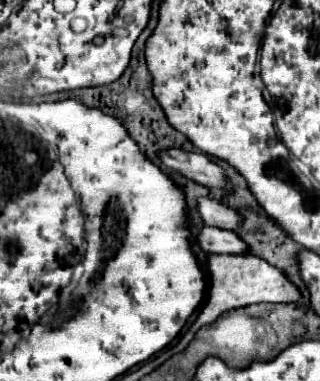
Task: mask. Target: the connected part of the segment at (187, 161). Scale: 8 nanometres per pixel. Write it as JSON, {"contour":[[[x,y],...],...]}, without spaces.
{"contour":[[[168,149],[160,153],[160,159],[166,167],[180,171],[188,179],[208,187],[208,189],[224,189],[228,183],[228,175],[220,165],[214,163],[206,153],[188,153],[182,149]]]}

